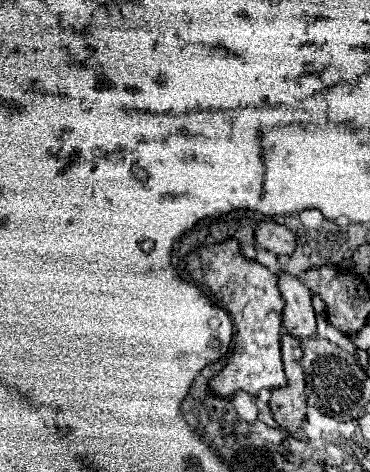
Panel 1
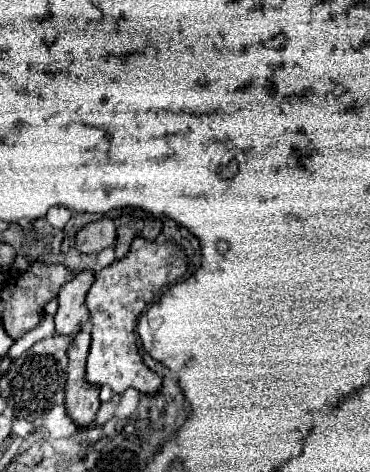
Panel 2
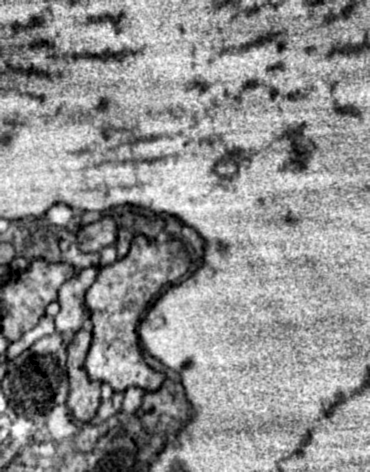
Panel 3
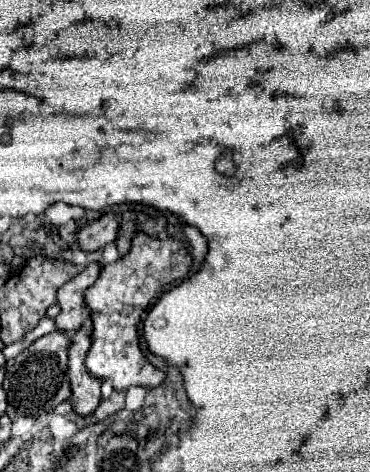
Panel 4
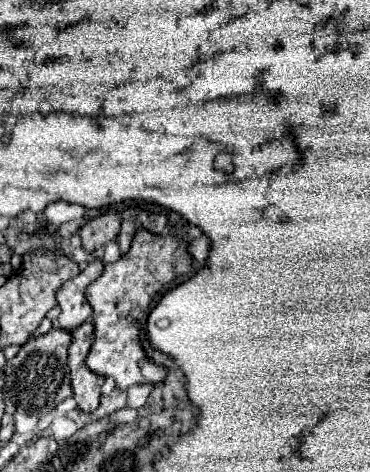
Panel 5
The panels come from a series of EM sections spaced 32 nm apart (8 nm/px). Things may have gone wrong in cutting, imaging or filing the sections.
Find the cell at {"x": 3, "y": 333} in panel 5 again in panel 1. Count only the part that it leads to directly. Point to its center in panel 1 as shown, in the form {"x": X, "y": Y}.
{"x": 349, "y": 305}

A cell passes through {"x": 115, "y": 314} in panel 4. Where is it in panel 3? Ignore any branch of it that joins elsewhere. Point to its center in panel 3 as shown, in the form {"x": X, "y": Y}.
{"x": 123, "y": 292}

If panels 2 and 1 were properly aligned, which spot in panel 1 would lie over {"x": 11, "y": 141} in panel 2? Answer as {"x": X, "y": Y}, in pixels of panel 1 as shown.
{"x": 358, "y": 141}

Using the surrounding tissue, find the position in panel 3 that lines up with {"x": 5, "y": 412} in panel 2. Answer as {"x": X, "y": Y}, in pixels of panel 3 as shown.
{"x": 5, "y": 412}

